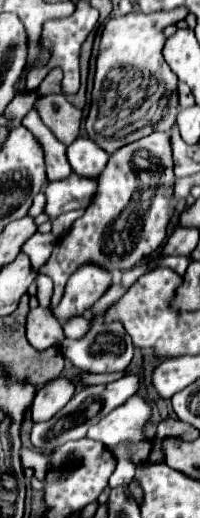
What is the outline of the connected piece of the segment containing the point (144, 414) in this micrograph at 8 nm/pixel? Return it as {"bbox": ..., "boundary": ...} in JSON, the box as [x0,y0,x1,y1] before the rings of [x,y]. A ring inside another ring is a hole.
{"bbox":[87,395,153,487],"boundary":[[[133,395],[129,401],[125,401],[121,407],[113,409],[105,419],[101,419],[97,425],[93,425],[87,433],[89,439],[97,439],[101,443],[105,443],[109,447],[109,451],[113,451],[113,455],[117,457],[119,461],[119,469],[117,469],[117,475],[113,475],[109,479],[109,487],[119,487],[119,485],[129,485],[135,477],[135,471],[137,467],[141,467],[151,449],[153,449],[153,441],[151,437],[147,435],[147,425],[151,423],[153,419],[153,407],[151,403],[147,403],[143,397],[139,395]]]}

